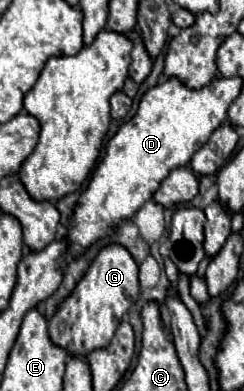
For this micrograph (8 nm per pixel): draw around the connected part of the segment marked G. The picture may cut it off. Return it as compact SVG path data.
M109 245L99 251L89 265L85 277L77 283L73 293L59 305L59 311L49 321L49 339L53 345L65 349L73 357L85 357L93 349L109 345L121 317L139 297L139 267L121 245Z

